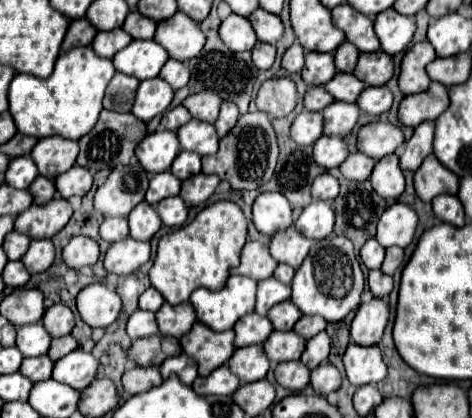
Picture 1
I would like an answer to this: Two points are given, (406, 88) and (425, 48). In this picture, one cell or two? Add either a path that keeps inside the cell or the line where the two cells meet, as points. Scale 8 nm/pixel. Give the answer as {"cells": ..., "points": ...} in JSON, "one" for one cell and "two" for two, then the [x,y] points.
{"cells":"one","points":[[405,83]]}

